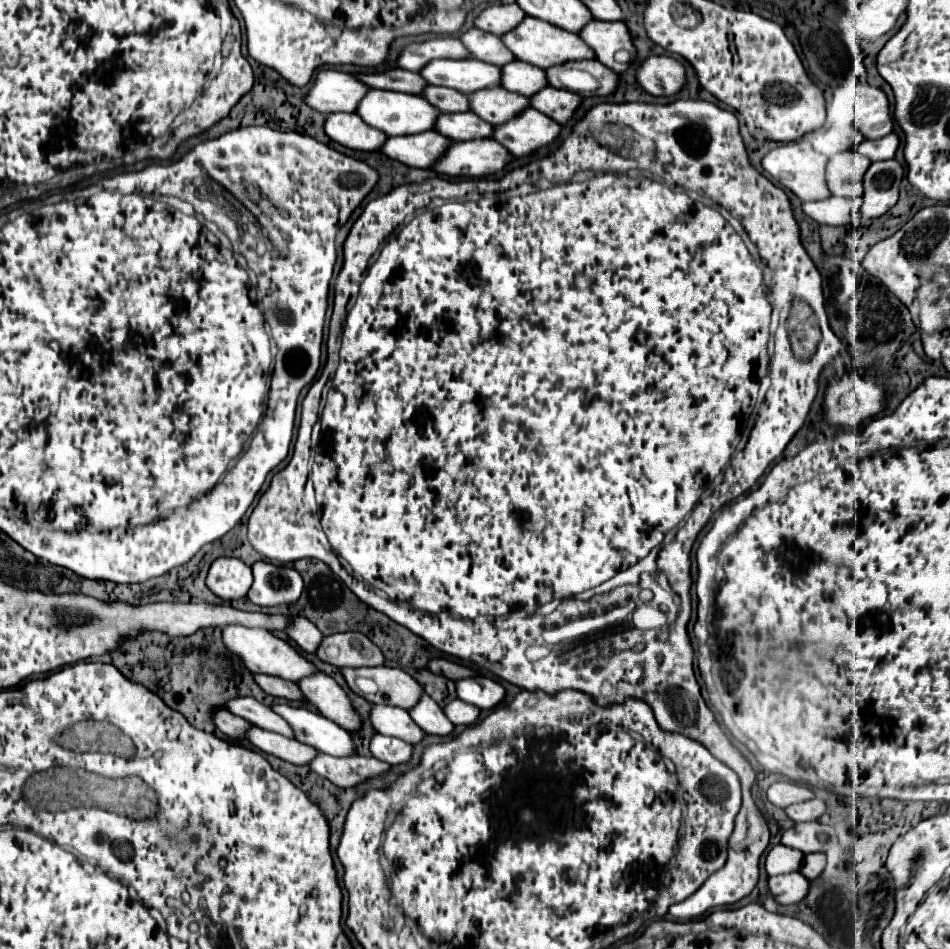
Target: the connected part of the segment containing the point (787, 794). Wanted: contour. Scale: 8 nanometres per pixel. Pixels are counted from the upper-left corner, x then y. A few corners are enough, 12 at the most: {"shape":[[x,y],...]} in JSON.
{"shape":[[781,780],[767,798],[779,808],[815,798],[811,788]]}

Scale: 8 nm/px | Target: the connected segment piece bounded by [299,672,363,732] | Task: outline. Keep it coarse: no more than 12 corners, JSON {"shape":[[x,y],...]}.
{"shape":[[327,674],[299,688],[317,710],[349,732],[363,722],[343,688]]}

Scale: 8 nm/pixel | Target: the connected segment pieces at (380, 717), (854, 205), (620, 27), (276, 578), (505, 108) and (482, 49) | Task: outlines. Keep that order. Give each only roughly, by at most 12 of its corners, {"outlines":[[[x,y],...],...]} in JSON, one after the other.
{"outlines":[[[373,704],[379,734],[419,744],[425,732],[403,708]],[[862,196],[805,202],[803,212],[827,226],[861,226]],[[593,20],[581,38],[597,60],[615,72],[629,64],[615,62],[617,50],[635,46],[625,22]],[[253,564],[247,598],[257,606],[299,600],[303,578],[291,566]],[[501,86],[469,94],[471,112],[505,124],[531,102]],[[471,28],[459,36],[473,58],[503,66],[515,60],[495,34]]]}

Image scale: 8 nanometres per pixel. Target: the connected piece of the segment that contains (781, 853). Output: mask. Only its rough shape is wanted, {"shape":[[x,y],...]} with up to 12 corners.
{"shape":[[777,844],[767,854],[769,876],[797,872],[801,850]]}

